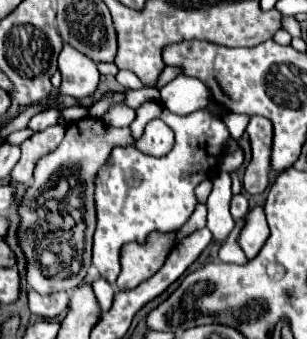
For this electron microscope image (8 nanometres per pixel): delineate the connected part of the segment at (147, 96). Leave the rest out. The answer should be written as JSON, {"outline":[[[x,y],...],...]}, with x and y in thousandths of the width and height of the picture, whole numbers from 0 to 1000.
{"outline":[[[456,263],[456,268],[404,268],[404,280],[410,280],[410,292],[404,292],[404,304],[417,310],[417,316],[430,316],[430,322],[443,322],[443,316],[456,316],[463,304],[476,304],[476,298],[495,298],[495,292],[521,292],[521,274],[515,268],[502,268],[502,263]]]}

